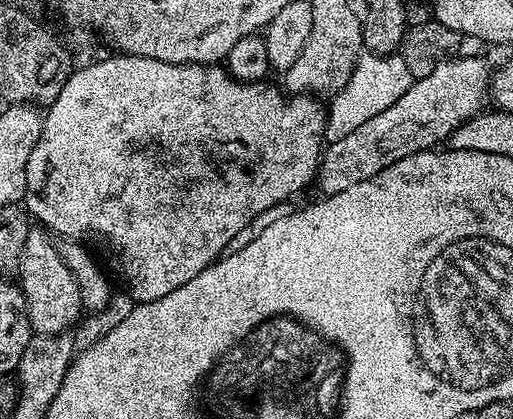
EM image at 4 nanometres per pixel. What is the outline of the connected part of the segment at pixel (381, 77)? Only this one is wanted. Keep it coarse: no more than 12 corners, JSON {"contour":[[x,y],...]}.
{"contour":[[361,53],[331,95],[328,142],[350,136],[412,87],[399,56]]}

